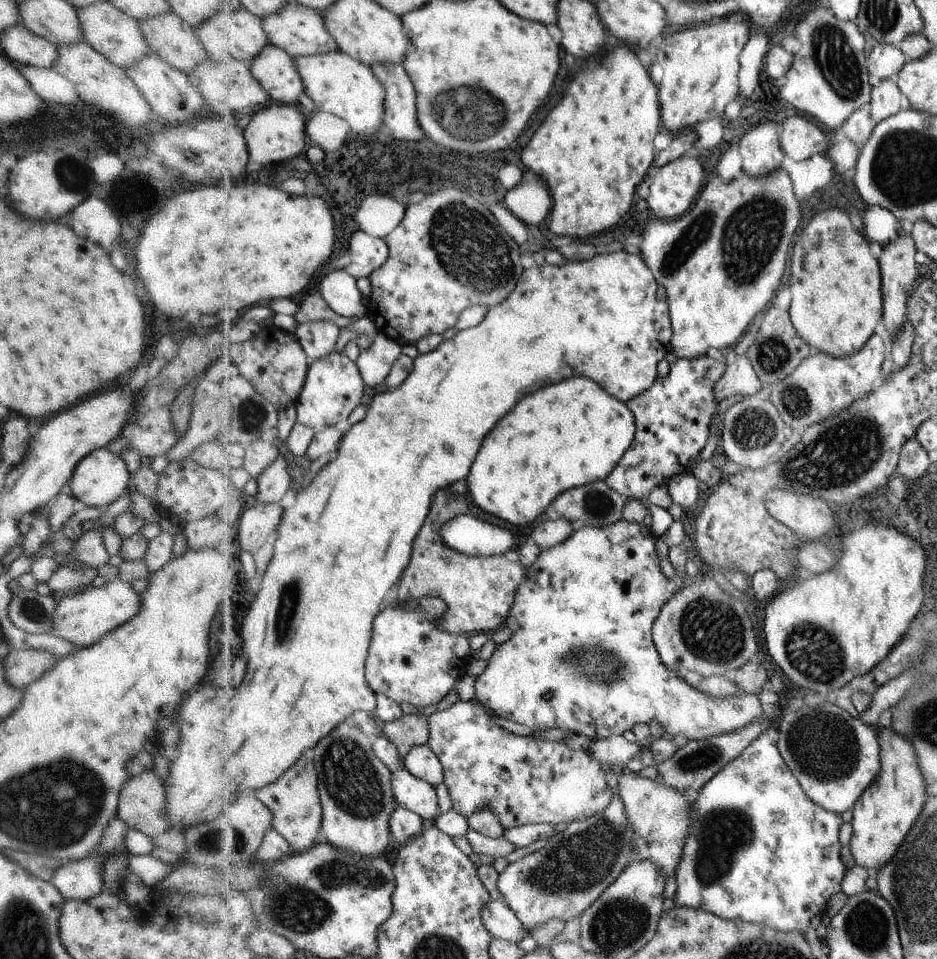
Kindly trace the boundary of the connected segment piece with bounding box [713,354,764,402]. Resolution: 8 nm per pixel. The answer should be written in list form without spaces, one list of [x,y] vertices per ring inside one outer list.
[[[745,354],[738,357],[731,356],[727,365],[728,371],[713,390],[718,402],[734,396],[756,395],[764,386]]]

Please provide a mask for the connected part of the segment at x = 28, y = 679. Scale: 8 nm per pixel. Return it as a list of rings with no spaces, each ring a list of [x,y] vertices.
[[[14,649],[4,659],[5,677],[16,688],[25,689],[36,682],[46,671],[55,666],[58,659],[47,650]]]

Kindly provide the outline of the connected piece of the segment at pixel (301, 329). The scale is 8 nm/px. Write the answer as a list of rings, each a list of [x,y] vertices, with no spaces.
[[[333,320],[307,322],[299,325],[296,336],[313,362],[336,351],[340,328]]]

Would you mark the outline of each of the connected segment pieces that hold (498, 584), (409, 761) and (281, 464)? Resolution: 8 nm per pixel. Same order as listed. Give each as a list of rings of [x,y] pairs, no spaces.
[[[451,487],[441,490],[441,492],[442,494],[438,493],[438,498],[434,501],[428,520],[418,535],[413,560],[400,582],[398,603],[410,603],[414,599],[424,597],[440,597],[449,604],[449,612],[445,614],[445,618],[441,622],[442,629],[451,633],[469,636],[479,632],[490,632],[496,626],[500,628],[500,624],[509,616],[517,590],[521,586],[521,582],[528,576],[528,570],[524,570],[524,564],[520,564],[520,562],[506,560],[506,556],[475,557],[452,548],[445,541],[441,530],[452,519],[460,515],[469,514],[472,504],[470,504],[470,500],[464,494],[456,496]]]
[[[429,744],[414,747],[404,758],[404,764],[418,778],[431,782],[435,787],[445,782],[445,766]]]
[[[280,455],[278,460],[267,468],[258,481],[259,493],[256,500],[265,503],[279,503],[282,496],[286,496],[286,492],[292,486],[292,476],[290,476],[286,458]]]

